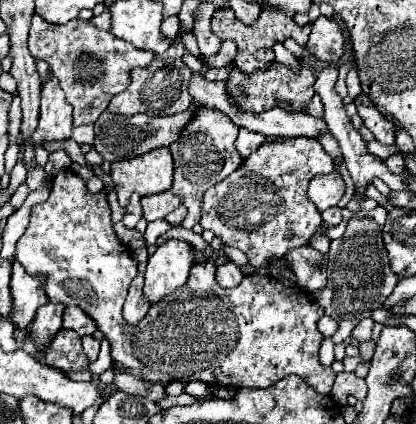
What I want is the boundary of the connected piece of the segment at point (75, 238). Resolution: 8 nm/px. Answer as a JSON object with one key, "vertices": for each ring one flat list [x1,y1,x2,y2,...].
{"vertices":[[72,170,58,172,52,182,50,198,32,208,30,226,16,244,16,260,30,276,44,278,48,302,82,308,96,322,96,328,104,334,104,338,108,338,112,360,128,370,140,372,142,380,146,382,158,382,166,386,176,380,182,384,200,380,210,386,254,390,270,388,278,380,296,374,320,394,330,394,332,390,336,374,332,368,324,368,318,360,318,350,324,336,318,332,316,324,324,310,298,286,290,288,272,276,244,276,236,288,224,290,216,282,216,272,210,272,210,264,194,264,190,278,182,288,162,298,158,304,152,304,138,326,126,324,122,308,128,288,138,273,138,262,132,258,130,248,124,246,114,234,106,192,88,192,86,182]]}

